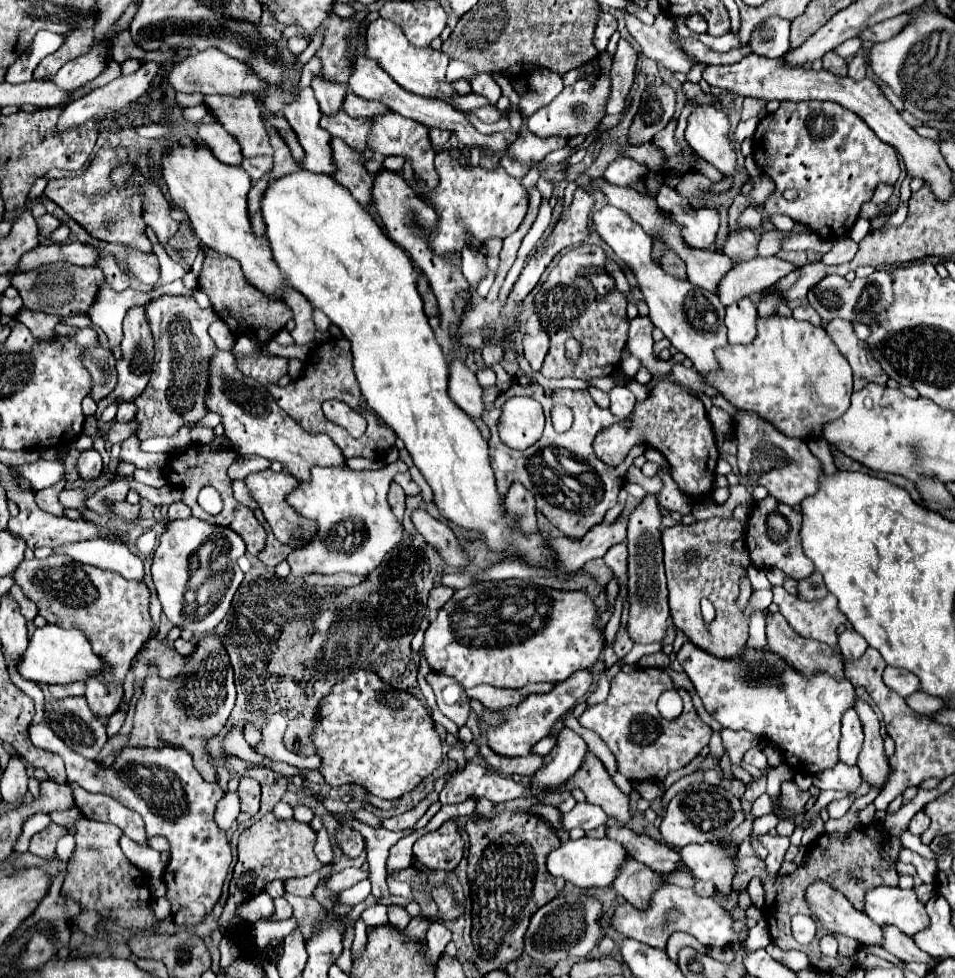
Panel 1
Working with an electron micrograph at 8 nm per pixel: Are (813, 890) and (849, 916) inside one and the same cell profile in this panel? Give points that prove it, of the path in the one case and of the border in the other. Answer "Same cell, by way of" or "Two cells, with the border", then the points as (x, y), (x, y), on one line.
Same cell, by way of (830, 908)

